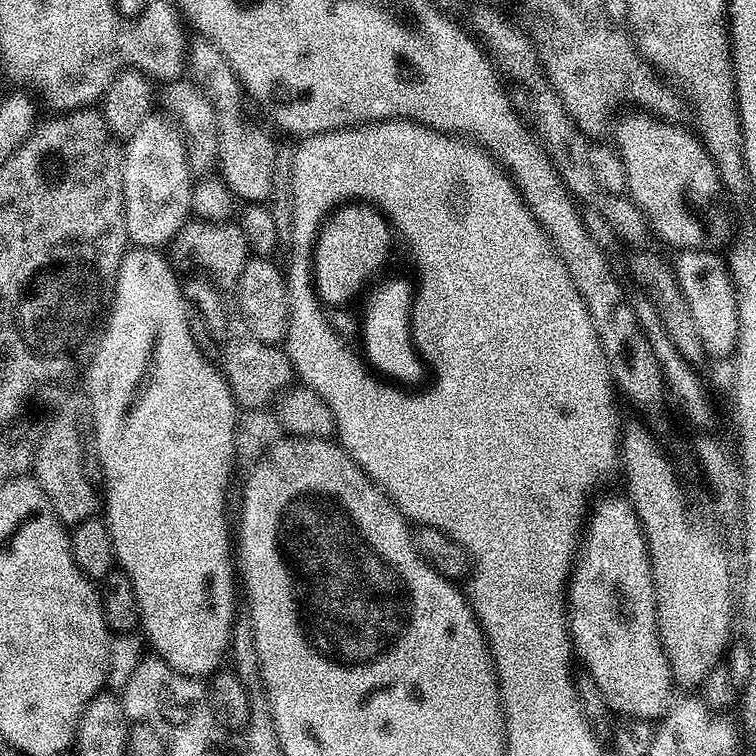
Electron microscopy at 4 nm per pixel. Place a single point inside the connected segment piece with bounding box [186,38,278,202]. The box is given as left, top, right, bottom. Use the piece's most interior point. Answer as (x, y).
(246, 156)

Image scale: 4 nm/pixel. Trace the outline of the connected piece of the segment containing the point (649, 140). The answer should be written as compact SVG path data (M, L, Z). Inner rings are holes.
M643 110L624 114L614 124L614 147L626 166L627 195L644 211L651 231L655 235L657 232L672 250L723 249L734 236L733 209L726 203L712 155L691 131L679 128L679 123L661 120Z

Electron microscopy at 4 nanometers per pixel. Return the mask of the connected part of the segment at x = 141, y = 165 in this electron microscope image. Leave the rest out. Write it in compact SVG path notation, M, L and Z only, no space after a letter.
M153 114L134 130L122 151L122 194L129 241L138 248L163 249L171 245L192 211L194 176L188 167L184 138L167 115Z

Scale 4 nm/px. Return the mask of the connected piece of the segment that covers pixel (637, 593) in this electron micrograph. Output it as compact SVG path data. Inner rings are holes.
M623 495L599 496L591 501L572 574L566 585L570 639L579 663L580 660L582 662L582 668L593 676L599 689L605 692L606 705L610 712L621 712L619 715L624 718L652 722L663 717L673 703L674 681L656 625L654 582L650 570L648 543L640 519L636 517L632 503L627 498Z

